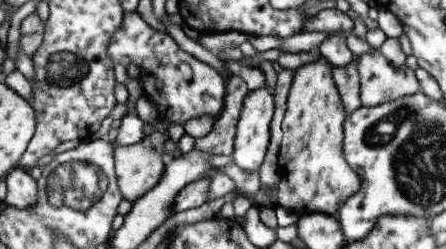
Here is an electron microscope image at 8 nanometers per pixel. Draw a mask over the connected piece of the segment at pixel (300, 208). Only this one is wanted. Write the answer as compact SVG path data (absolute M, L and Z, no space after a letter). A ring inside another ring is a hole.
M321 57L313 63L303 65L293 71L291 85L286 97L286 108L281 120L282 138L279 142L277 154L278 193L276 204L287 208L298 218L313 213L325 213L335 217L337 209L349 197L357 194L360 177L355 173L343 158L342 125L346 118L345 110L337 93L337 87L331 79L333 69L327 59Z

